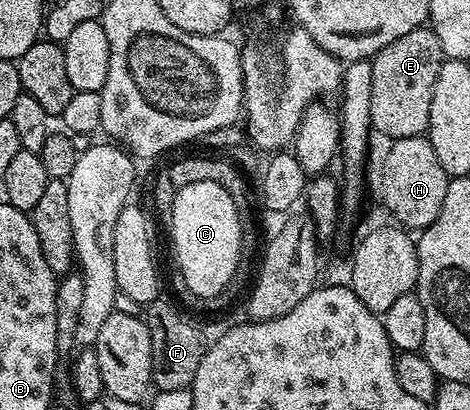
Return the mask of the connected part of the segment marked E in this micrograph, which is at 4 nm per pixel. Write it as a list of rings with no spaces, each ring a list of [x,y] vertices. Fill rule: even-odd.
[[[423,25],[412,29],[412,33],[404,33],[404,37],[396,37],[383,51],[379,51],[372,60],[372,93],[371,93],[371,128],[382,135],[387,135],[387,140],[393,141],[404,137],[416,137],[426,135],[430,125],[430,114],[432,113],[432,89],[436,85],[436,76],[440,74],[440,65],[444,61],[440,41],[436,41],[436,33],[431,31],[429,26]]]

